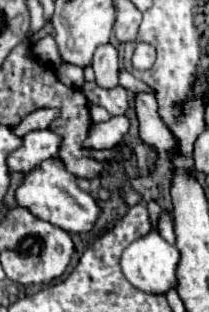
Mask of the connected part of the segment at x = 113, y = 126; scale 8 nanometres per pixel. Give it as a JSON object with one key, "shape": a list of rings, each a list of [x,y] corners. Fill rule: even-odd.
{"shape":[[[119,115],[119,117],[111,117],[105,123],[95,123],[83,143],[85,149],[95,149],[95,151],[103,151],[103,149],[113,149],[121,137],[127,133],[129,129],[129,121],[127,117]]]}

